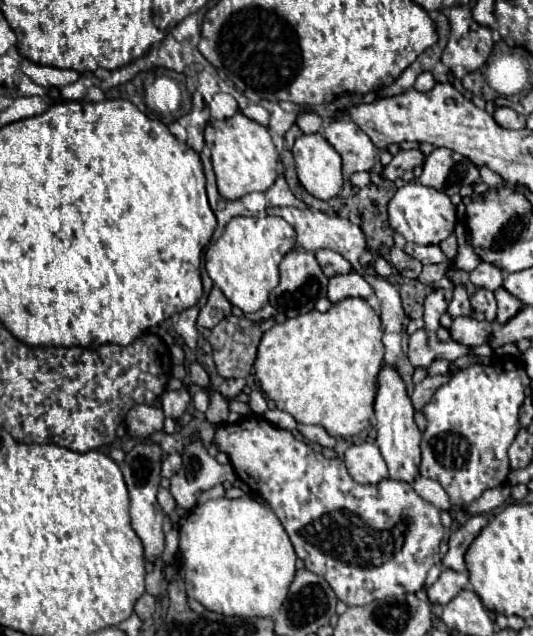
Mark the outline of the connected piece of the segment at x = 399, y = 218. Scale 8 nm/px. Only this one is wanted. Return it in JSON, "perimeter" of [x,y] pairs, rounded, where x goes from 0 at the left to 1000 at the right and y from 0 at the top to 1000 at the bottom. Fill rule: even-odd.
{"perimeter":[[[786,288],[756,291],[730,316],[730,354],[745,366],[752,366],[764,379],[775,379],[782,385],[824,385],[831,376],[839,376],[850,366],[854,347],[857,347],[857,332],[846,313],[835,303],[824,303],[820,297]]]}

